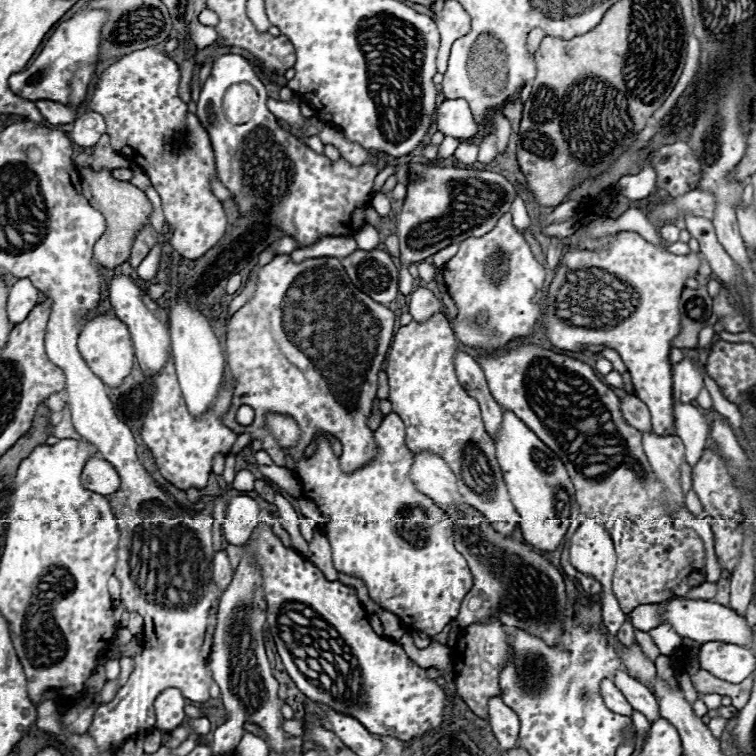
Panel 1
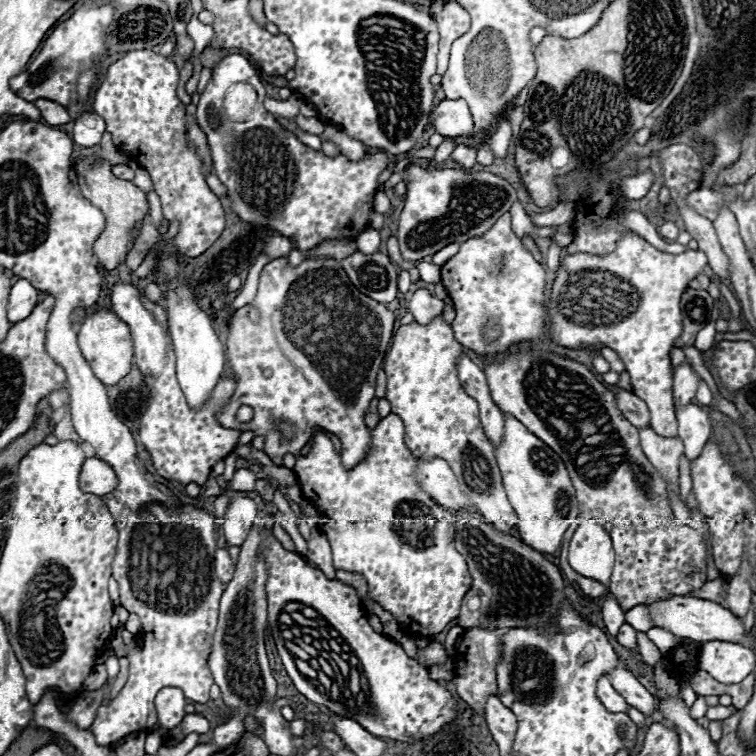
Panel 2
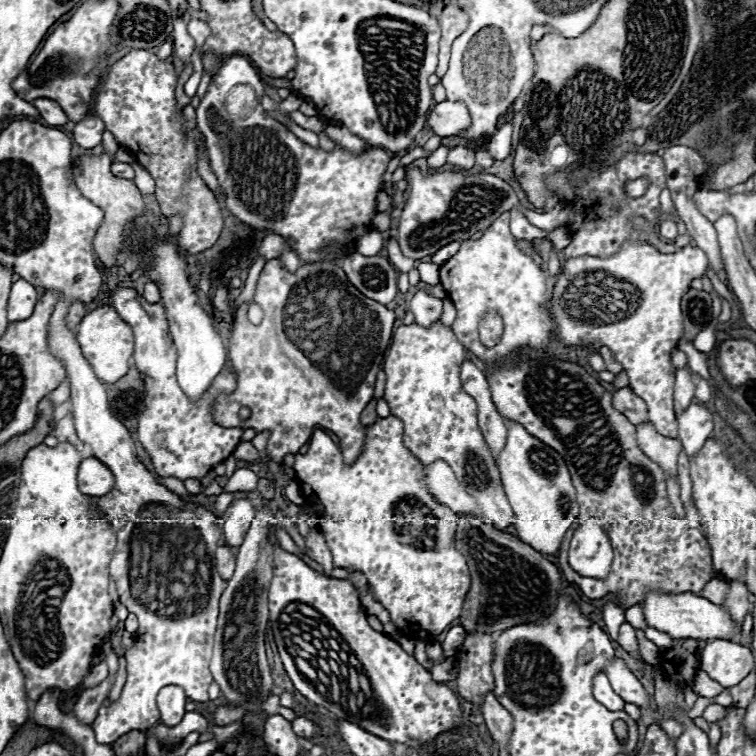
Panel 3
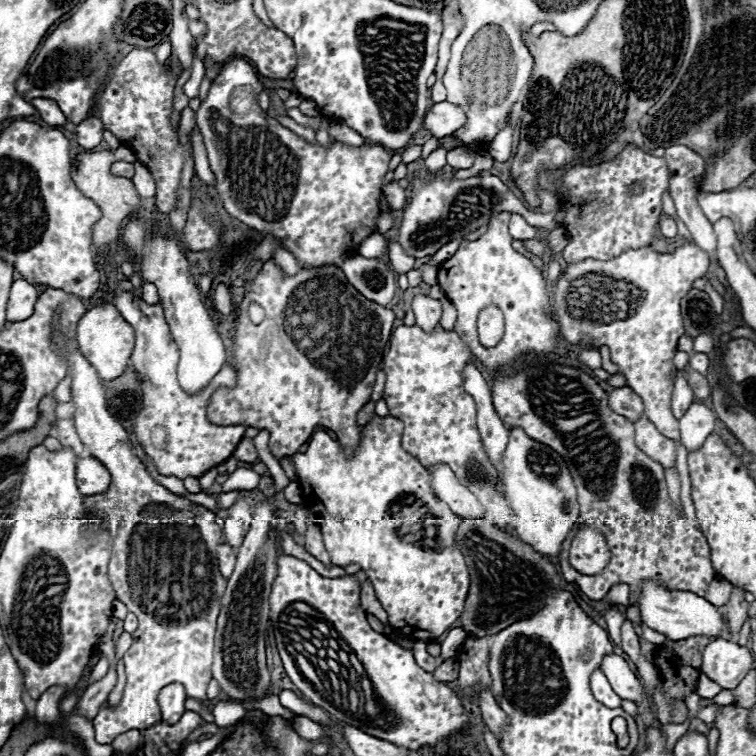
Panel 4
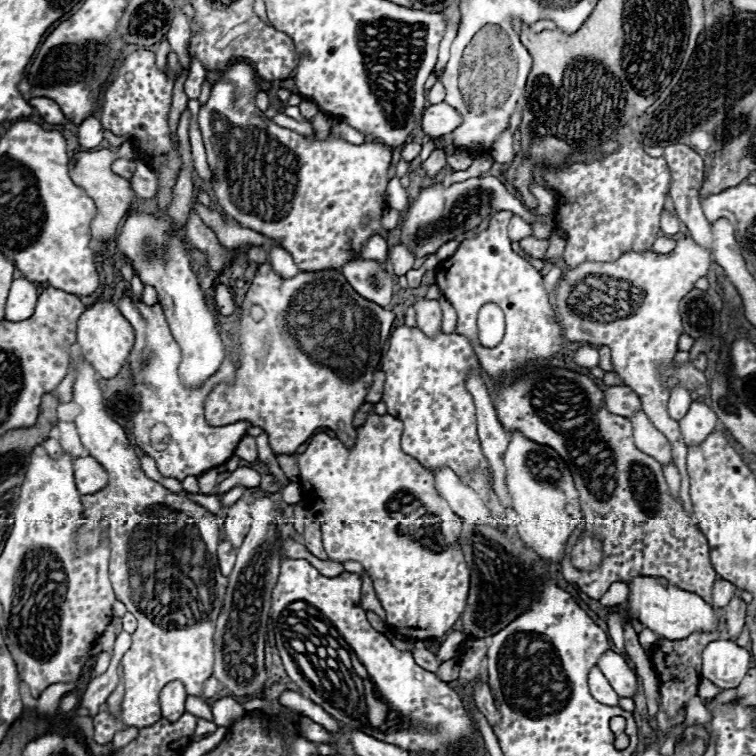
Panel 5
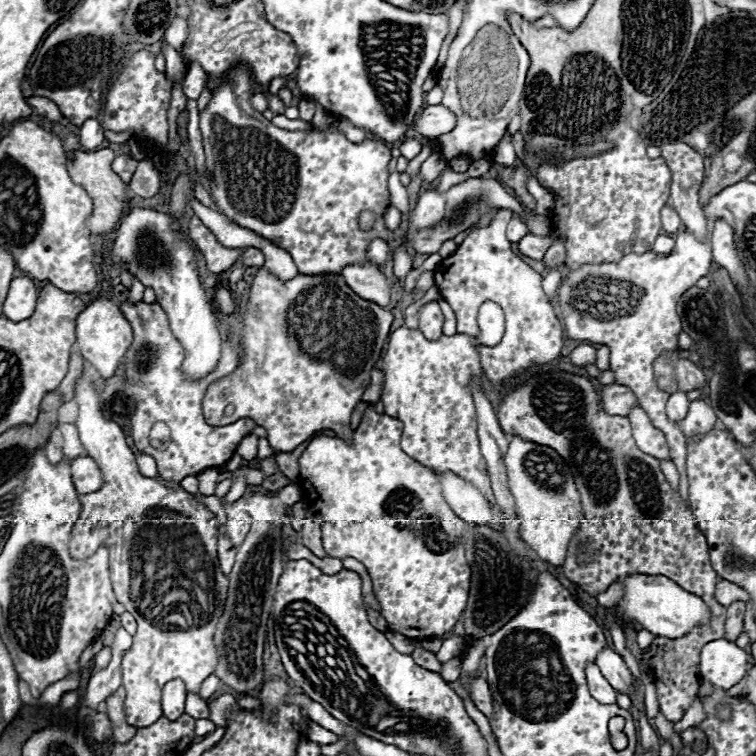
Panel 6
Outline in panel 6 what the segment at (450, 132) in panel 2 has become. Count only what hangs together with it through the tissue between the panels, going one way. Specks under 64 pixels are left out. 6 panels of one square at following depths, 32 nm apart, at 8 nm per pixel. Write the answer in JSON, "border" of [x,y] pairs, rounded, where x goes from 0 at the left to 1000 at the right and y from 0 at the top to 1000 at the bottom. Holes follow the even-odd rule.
{"border":[[[585,138],[563,140],[553,159],[548,161],[548,172],[553,172],[563,183],[577,183],[582,177],[595,175],[603,167],[603,151]]]}

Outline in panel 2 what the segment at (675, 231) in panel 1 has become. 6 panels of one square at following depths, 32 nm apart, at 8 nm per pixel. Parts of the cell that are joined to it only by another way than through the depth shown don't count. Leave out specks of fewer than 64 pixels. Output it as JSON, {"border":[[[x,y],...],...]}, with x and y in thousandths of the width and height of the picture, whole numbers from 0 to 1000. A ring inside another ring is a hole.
{"border":[[[878,294],[878,296],[873,296],[873,302],[870,302],[870,307],[873,307],[873,312],[881,317],[881,320],[894,320],[894,315],[897,315],[897,302],[894,302],[894,296],[892,294]]]}

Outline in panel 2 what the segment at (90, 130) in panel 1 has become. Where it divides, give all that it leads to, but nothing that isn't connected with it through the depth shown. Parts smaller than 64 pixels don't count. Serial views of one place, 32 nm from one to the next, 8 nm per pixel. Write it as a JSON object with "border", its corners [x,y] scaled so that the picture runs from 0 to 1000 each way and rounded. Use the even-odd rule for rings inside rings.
{"border":[[[111,148],[101,161],[98,161],[98,172],[95,172],[95,185],[103,193],[111,196],[122,196],[132,188],[135,177],[140,175],[140,164],[138,159],[124,151],[124,148]]]}

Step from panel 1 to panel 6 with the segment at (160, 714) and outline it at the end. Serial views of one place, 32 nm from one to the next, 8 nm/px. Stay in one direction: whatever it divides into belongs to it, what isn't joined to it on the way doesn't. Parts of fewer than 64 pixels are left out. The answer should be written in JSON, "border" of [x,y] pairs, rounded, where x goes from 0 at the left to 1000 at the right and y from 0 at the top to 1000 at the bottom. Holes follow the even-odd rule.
{"border":[[[228,899],[214,910],[214,942],[222,952],[233,952],[243,944],[243,926],[246,926],[246,910],[243,902]]]}

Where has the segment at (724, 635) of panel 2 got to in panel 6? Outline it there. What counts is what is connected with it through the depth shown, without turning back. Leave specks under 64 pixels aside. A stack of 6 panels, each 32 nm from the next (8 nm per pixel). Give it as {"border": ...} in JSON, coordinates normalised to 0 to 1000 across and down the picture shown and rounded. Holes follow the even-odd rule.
{"border":[[[841,759],[841,762],[820,765],[817,770],[823,770],[828,775],[828,786],[812,802],[812,810],[823,820],[823,825],[828,825],[828,828],[844,825],[868,841],[892,847],[892,844],[907,841],[921,828],[939,825],[939,817],[942,817],[939,804],[921,786],[902,780],[899,775],[894,775],[889,767],[884,767],[878,762]]]}

